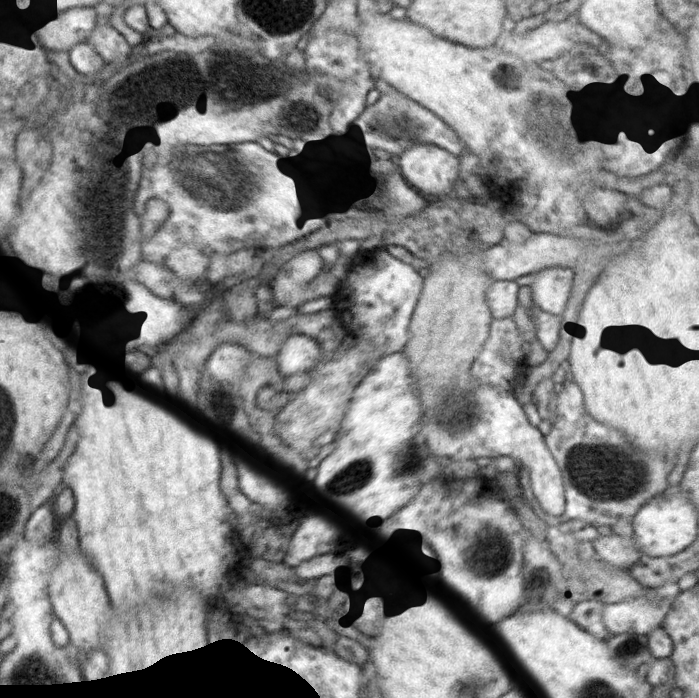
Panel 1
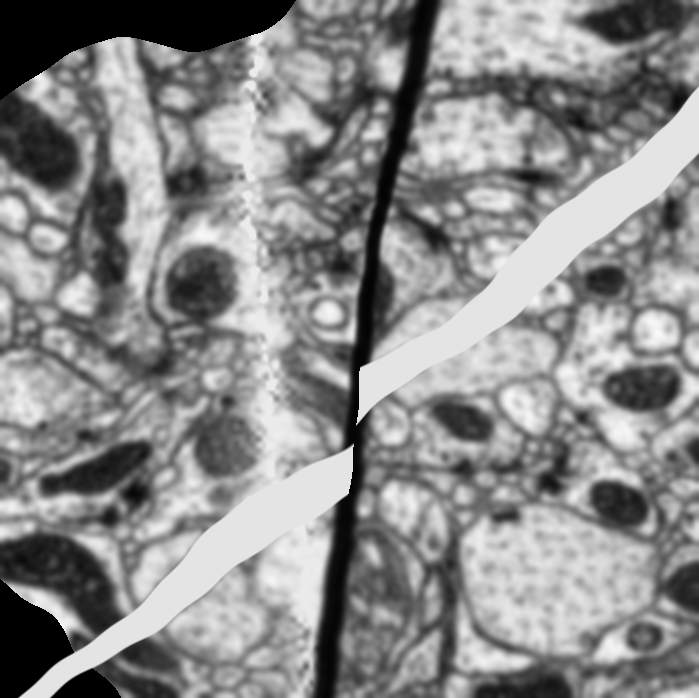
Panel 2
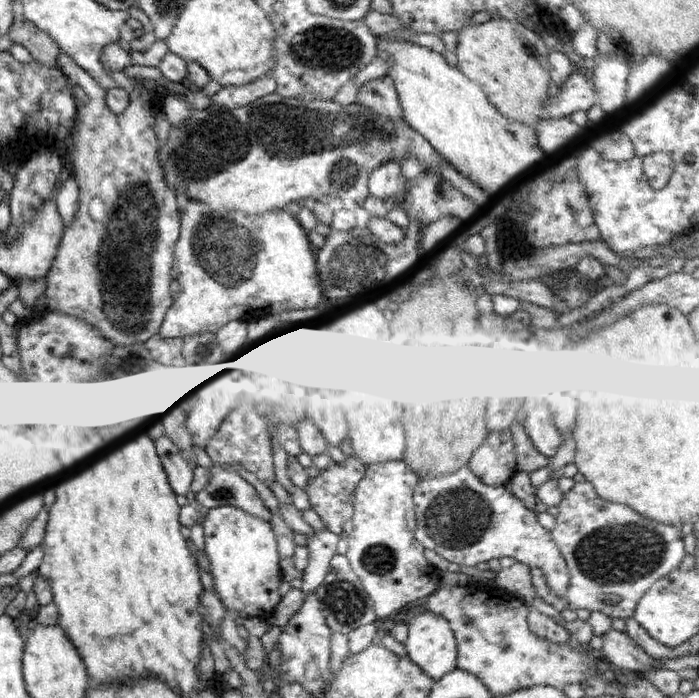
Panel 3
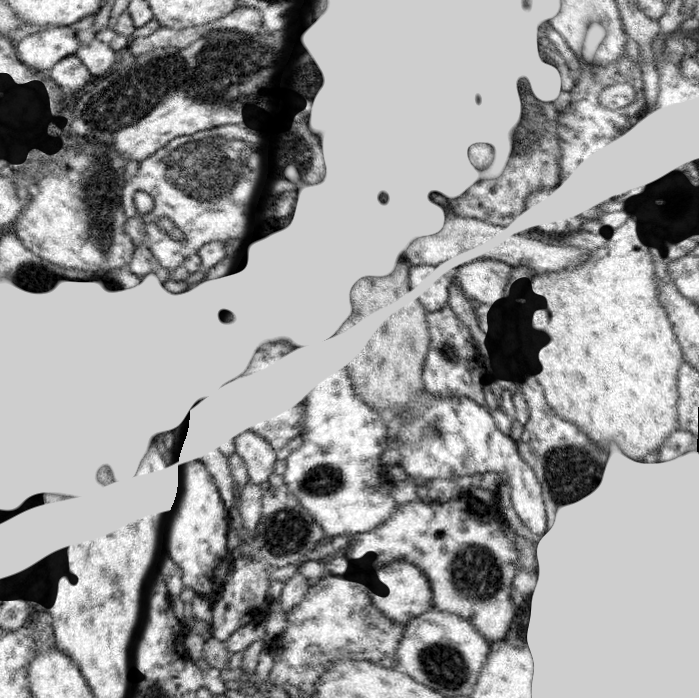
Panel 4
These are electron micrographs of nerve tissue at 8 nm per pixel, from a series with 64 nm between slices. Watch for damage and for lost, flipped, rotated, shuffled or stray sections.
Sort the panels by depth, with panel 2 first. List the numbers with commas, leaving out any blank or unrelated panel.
2, 4, 1, 3

